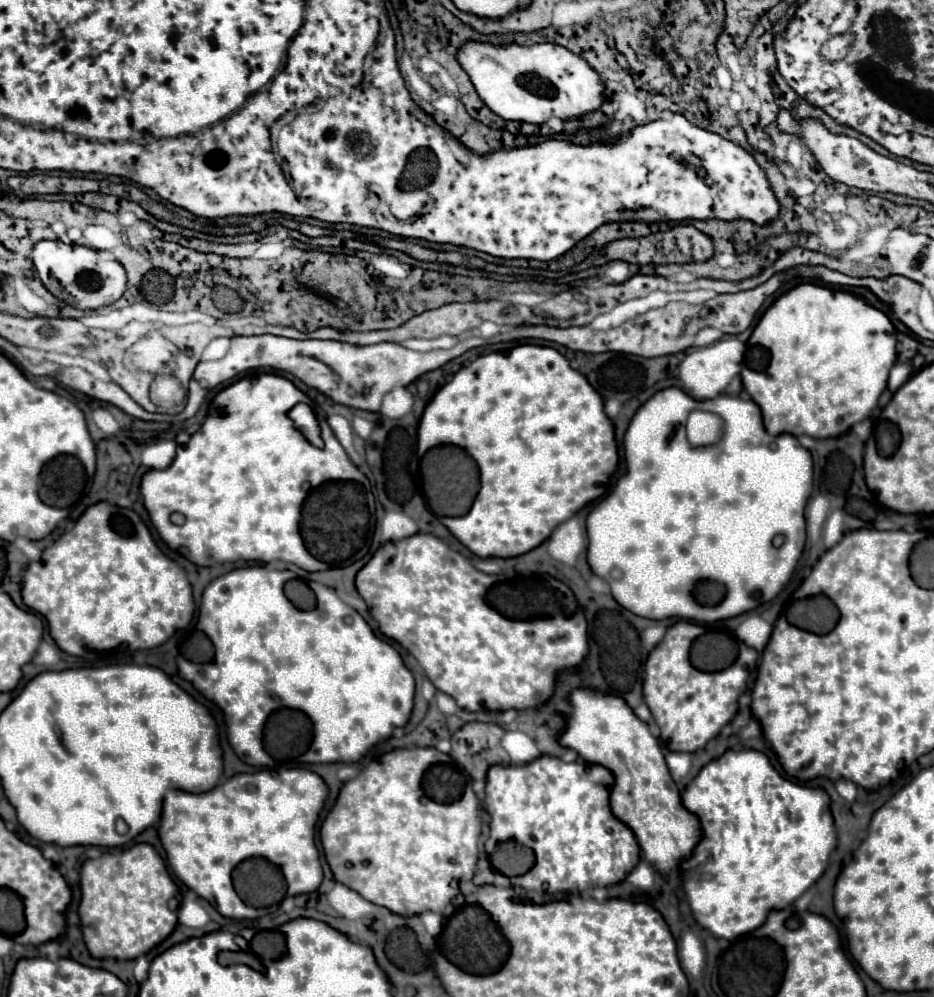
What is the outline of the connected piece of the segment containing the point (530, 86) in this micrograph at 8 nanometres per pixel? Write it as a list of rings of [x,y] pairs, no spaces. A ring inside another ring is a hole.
[[[467,43],[457,53],[459,63],[471,77],[483,103],[507,121],[547,123],[551,117],[581,119],[605,103],[605,81],[579,55],[553,43],[493,47],[489,43]]]

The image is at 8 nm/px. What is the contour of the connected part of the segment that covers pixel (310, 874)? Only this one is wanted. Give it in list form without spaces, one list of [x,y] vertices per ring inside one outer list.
[[[307,769],[239,773],[201,795],[167,789],[159,839],[171,871],[183,885],[209,901],[223,917],[257,920],[275,912],[271,905],[279,905],[285,891],[299,895],[319,887],[323,871],[313,837],[325,797],[327,785]]]

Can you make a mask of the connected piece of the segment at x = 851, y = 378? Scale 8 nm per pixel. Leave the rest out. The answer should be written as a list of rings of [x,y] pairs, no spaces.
[[[805,283],[805,285],[799,285],[799,287],[793,287],[791,291],[787,291],[785,295],[781,295],[767,311],[765,315],[761,317],[761,321],[757,323],[757,327],[753,329],[749,341],[747,341],[747,351],[745,351],[745,359],[743,359],[743,369],[741,369],[741,381],[743,381],[743,387],[745,391],[751,395],[751,399],[761,407],[761,413],[763,413],[763,423],[765,423],[765,429],[769,435],[781,435],[781,433],[789,433],[789,435],[809,435],[809,437],[815,437],[815,439],[825,439],[825,437],[839,437],[843,433],[849,431],[851,425],[863,421],[869,417],[869,413],[875,409],[877,401],[879,401],[879,395],[885,391],[887,387],[887,375],[889,375],[889,369],[895,365],[895,357],[897,357],[897,351],[895,351],[895,327],[893,323],[889,321],[889,317],[867,305],[863,299],[851,295],[851,293],[845,293],[845,291],[831,291],[829,287],[821,287],[821,285],[811,285],[811,283]]]

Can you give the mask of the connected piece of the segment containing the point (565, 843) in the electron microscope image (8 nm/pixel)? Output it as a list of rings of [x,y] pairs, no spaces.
[[[541,755],[541,757],[533,759],[533,763],[527,763],[527,765],[521,765],[521,767],[517,767],[517,765],[497,765],[497,767],[491,767],[491,769],[489,769],[489,775],[487,775],[487,785],[485,785],[485,811],[487,811],[489,817],[491,817],[491,821],[489,821],[489,838],[485,843],[485,850],[491,853],[491,855],[489,855],[491,865],[493,865],[501,875],[513,877],[513,879],[511,879],[513,885],[519,885],[519,887],[523,887],[523,889],[527,889],[527,891],[537,891],[537,893],[587,891],[587,889],[593,889],[593,887],[613,885],[613,883],[623,881],[623,879],[627,877],[627,873],[629,873],[629,871],[635,867],[635,863],[639,861],[641,851],[639,851],[639,847],[637,847],[637,841],[635,841],[633,831],[631,831],[625,823],[621,823],[621,821],[611,813],[611,807],[609,807],[609,785],[611,785],[611,783],[613,783],[611,773],[609,773],[605,767],[601,767],[601,765],[589,767],[589,765],[577,763],[577,761],[573,761],[573,763],[563,763],[559,757],[551,757],[551,755]]]

